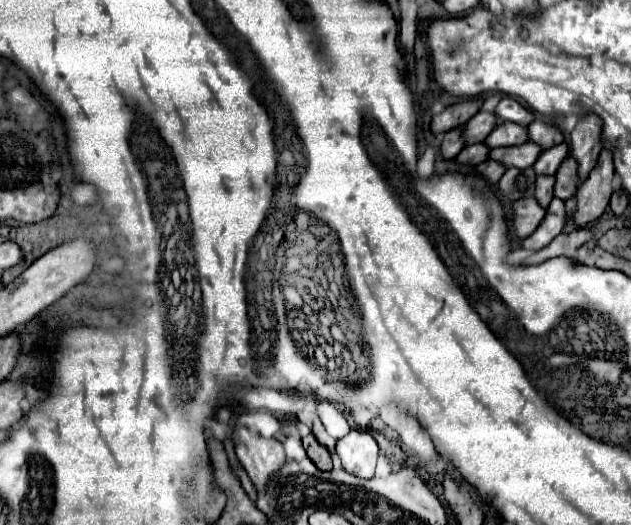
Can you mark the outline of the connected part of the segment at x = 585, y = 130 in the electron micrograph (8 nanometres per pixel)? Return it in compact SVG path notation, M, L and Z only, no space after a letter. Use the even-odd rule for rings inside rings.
M589 115L579 119L577 127L573 129L569 137L571 145L571 157L579 163L577 169L577 187L585 181L585 177L591 173L591 169L597 163L597 157L601 153L601 119Z

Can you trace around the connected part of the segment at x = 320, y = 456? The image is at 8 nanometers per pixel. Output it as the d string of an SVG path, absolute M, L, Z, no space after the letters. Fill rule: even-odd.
M313 433L303 437L303 447L305 447L309 459L317 465L317 469L321 469L321 471L329 471L331 469L331 453L329 453L329 449L325 445L321 445L317 441L317 437Z

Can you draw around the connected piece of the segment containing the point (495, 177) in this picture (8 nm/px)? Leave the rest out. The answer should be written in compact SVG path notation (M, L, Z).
M487 159L487 161L483 161L481 165L477 165L475 171L477 171L485 181L489 181L489 183L495 185L495 183L501 179L501 175L505 173L505 167L503 167L503 165L497 165L495 161L489 161L489 159Z

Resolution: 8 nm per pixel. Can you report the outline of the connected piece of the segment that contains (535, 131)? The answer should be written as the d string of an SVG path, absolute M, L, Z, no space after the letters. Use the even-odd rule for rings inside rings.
M533 121L527 129L529 129L529 141L537 143L541 149L549 149L563 141L563 135L555 127L551 127L543 121Z

